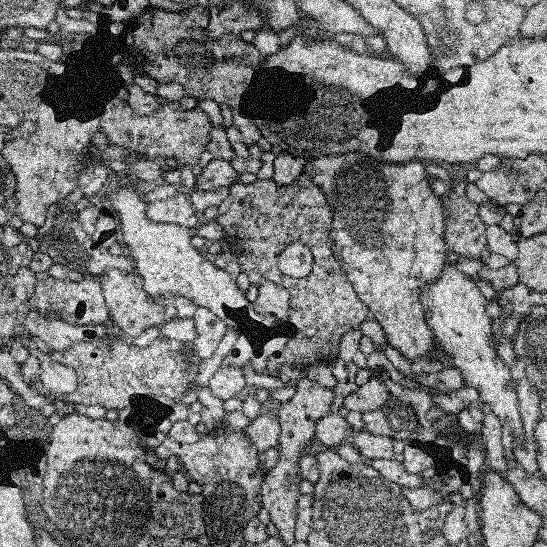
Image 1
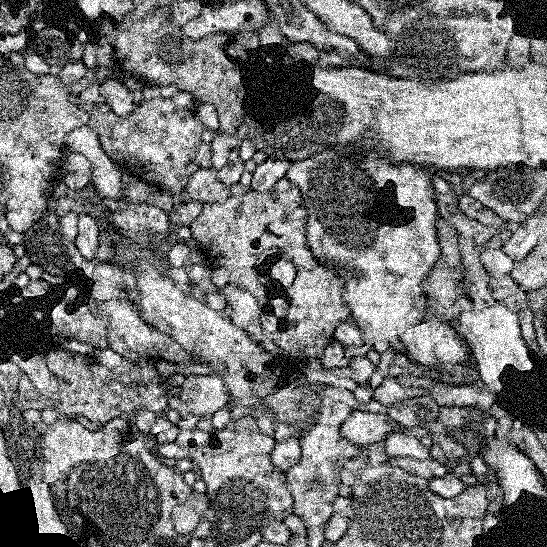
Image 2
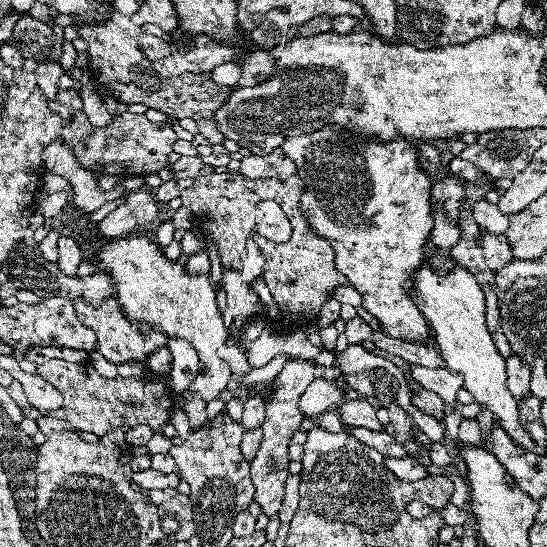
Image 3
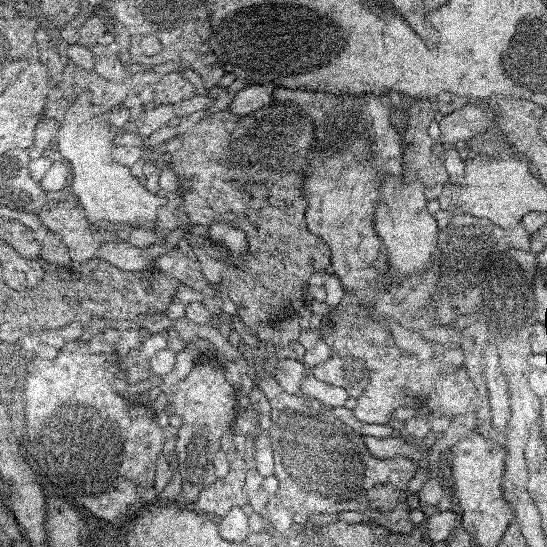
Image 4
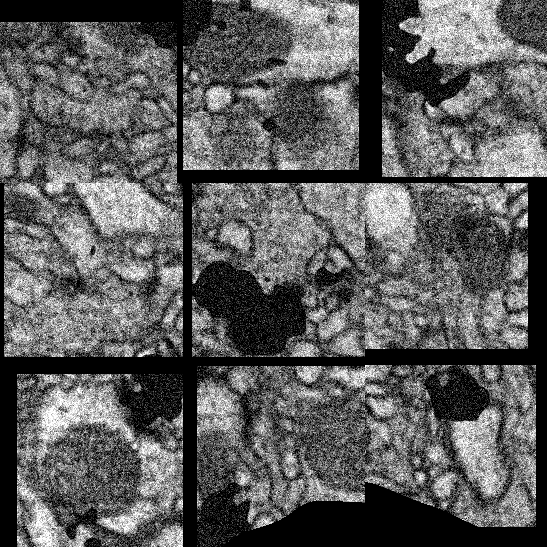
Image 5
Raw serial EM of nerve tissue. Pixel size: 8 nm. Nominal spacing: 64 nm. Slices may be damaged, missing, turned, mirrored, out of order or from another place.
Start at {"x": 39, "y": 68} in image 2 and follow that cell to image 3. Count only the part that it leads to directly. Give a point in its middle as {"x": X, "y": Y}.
{"x": 9, "y": 54}

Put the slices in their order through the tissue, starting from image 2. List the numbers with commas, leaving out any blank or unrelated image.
2, 3, 1, 5, 4

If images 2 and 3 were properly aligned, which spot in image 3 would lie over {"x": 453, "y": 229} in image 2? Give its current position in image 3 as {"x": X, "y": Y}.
{"x": 444, "y": 194}

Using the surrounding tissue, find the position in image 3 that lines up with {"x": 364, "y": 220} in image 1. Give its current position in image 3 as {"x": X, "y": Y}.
{"x": 340, "y": 199}

